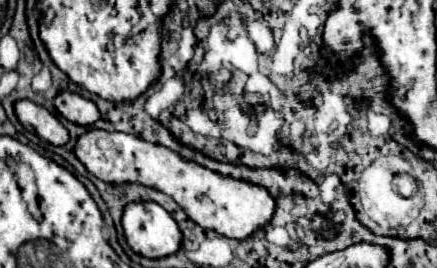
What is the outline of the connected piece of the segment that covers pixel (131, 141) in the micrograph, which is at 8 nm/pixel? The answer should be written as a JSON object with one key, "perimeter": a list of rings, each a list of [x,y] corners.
{"perimeter":[[[93,128],[79,136],[75,144],[75,156],[95,178],[103,182],[137,182],[169,194],[193,222],[203,228],[211,228],[227,238],[247,238],[251,232],[261,228],[275,210],[275,200],[265,188],[219,176],[219,173],[193,161],[183,160],[179,154],[165,146],[145,142],[133,134]]]}

